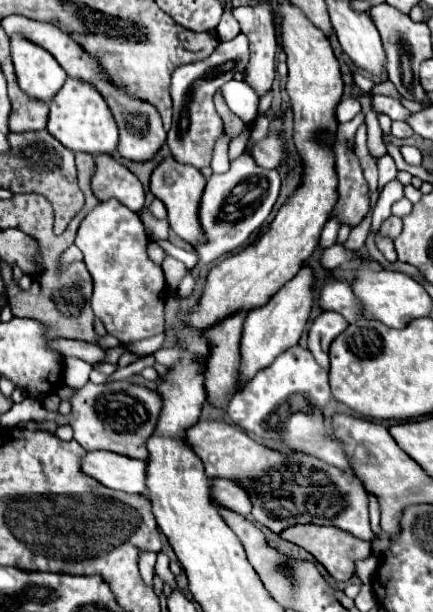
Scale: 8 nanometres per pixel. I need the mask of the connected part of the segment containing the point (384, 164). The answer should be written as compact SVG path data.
M385 154L378 160L378 190L381 191L385 184L394 180L398 170L393 158L389 154Z

